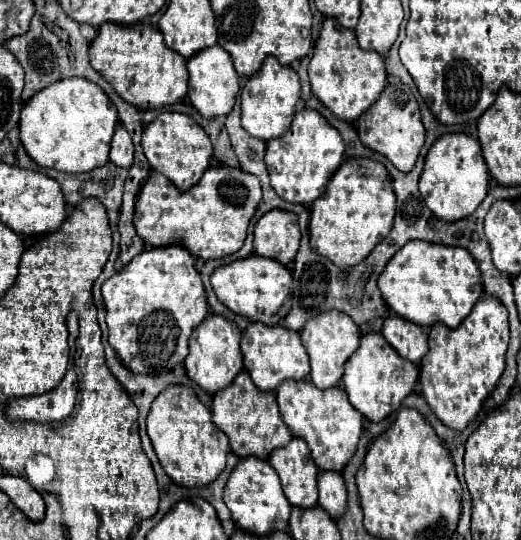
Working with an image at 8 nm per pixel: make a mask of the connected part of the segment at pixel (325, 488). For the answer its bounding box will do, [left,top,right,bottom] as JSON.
[319,471,347,521]

